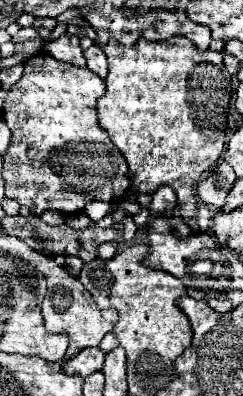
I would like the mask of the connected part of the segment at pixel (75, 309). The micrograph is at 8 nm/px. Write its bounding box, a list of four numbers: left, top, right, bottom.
[42,258,118,358]

